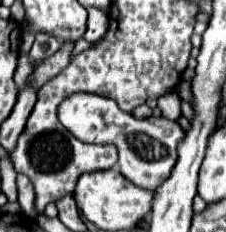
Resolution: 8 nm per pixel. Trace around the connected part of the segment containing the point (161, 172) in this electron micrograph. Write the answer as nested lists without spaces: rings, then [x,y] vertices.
[[[71,93],[57,109],[59,121],[83,143],[113,143],[119,151],[119,169],[135,185],[155,191],[175,167],[177,147],[183,141],[183,129],[179,123],[165,117],[135,119],[131,113],[119,109],[113,99],[101,97],[97,93]]]

